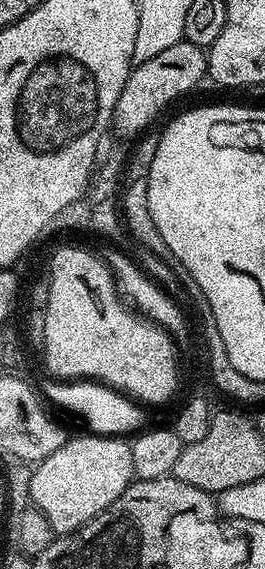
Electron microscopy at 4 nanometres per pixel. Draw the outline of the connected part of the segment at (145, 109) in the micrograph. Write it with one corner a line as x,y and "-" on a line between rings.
181,40
179,44
165,44
163,54
155,54
155,58
147,58
147,62
136,65
130,71
127,82
119,94
119,102
115,102
112,131
121,136
133,136
144,133
145,128
172,100
193,89
208,73
208,57
206,51
193,43

